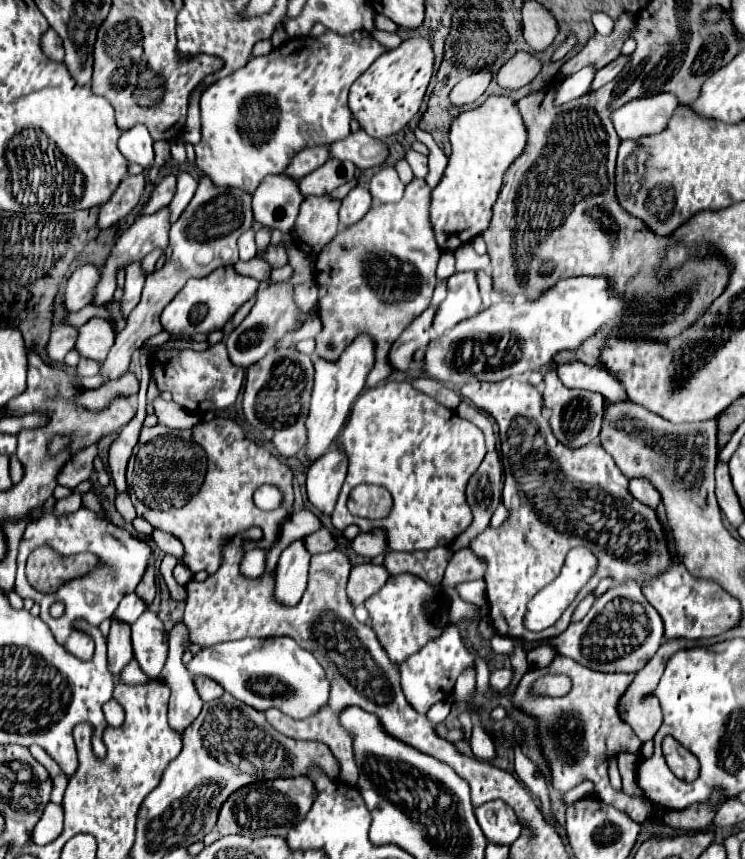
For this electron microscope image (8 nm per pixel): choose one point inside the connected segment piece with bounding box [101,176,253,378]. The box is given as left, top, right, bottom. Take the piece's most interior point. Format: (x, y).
(205, 237)

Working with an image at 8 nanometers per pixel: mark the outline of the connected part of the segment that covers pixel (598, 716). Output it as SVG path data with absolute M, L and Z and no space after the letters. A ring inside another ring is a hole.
M557 656L549 668L529 670L521 678L513 696L513 704L539 718L539 734L541 734L543 752L551 760L553 788L557 788L559 792L567 792L583 780L593 780L595 794L603 802L627 812L635 822L643 822L647 816L651 816L651 802L627 796L623 790L615 790L609 784L609 776L607 776L607 756L623 752L623 750L637 754L641 750L639 738L635 736L631 726L623 722L619 716L619 700L629 688L633 678L635 678L634 673L595 672L587 666L581 666L579 662L571 658ZM549 674L571 676L571 684L573 684L571 692L567 696L557 698L532 695L531 688L535 680Z

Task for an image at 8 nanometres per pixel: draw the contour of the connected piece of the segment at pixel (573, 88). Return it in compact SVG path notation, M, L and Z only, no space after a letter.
M585 66L579 72L575 72L573 76L565 78L559 92L557 92L557 102L563 104L567 100L573 100L573 98L585 94L591 88L591 80L595 78L595 74L597 74L595 66Z

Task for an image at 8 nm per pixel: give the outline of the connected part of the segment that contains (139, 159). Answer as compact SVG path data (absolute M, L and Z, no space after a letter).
M135 124L121 134L119 150L129 162L137 162L143 168L153 164L153 138L143 124Z

